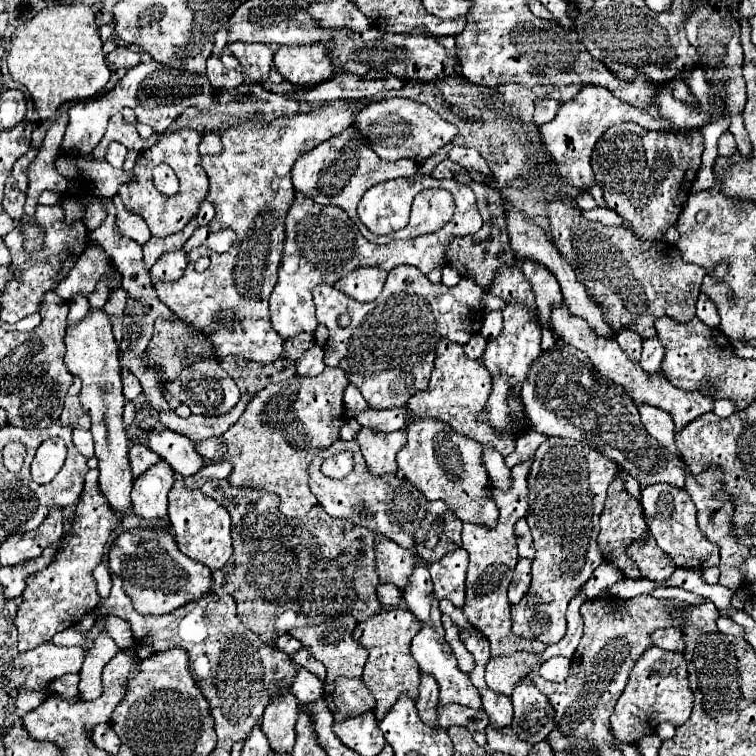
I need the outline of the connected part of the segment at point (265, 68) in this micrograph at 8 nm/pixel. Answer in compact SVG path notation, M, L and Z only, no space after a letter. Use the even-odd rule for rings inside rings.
M232 43L228 45L232 55L240 61L242 73L246 73L254 83L262 83L268 79L268 73L272 69L272 57L274 51L264 43Z

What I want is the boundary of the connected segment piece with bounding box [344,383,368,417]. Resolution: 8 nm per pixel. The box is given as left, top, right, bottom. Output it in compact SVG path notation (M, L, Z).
M350 383L350 385L346 387L346 391L344 391L344 403L346 403L346 407L350 409L350 417L354 417L354 411L360 413L360 411L366 411L366 409L368 409L364 397L360 395L360 391L358 391L352 383Z

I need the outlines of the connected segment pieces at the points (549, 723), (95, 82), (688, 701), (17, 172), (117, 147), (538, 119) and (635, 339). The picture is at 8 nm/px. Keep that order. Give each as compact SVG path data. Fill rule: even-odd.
M522 681L512 693L514 719L512 729L526 743L540 743L554 729L554 709L550 701L534 689L534 683Z
M56 5L46 7L36 13L34 19L22 23L12 35L12 49L8 53L8 71L14 81L24 85L34 99L34 107L42 119L52 119L58 107L66 101L74 99L90 99L94 97L110 79L110 69L106 57L102 53L102 41L98 35L98 27L94 23L94 13L88 5Z
M648 647L644 655L636 661L626 689L616 703L614 715L610 717L614 737L626 745L632 745L634 741L638 741L638 737L654 733L656 727L664 721L672 723L674 727L686 723L694 707L694 695L690 691L686 675L686 659L682 657L682 653Z
M30 147L30 149L28 149L28 153L26 153L26 155L22 155L22 157L14 163L12 175L14 175L14 179L16 179L16 183L18 183L18 189L20 189L20 191L26 191L26 189L28 189L28 165L30 165L30 163L32 163L32 159L36 157L36 153L38 153L38 149Z
M110 143L106 161L108 161L112 167L122 167L122 163L124 163L124 159L126 159L126 153L128 153L128 149L126 149L122 143Z
M538 99L534 101L534 123L536 125L542 125L542 123L548 123L556 117L556 111L558 111L558 101L554 99Z
M622 331L616 335L616 343L620 345L620 349L624 353L628 353L628 357L632 361L638 361L640 353L642 353L642 339L638 337L638 333L634 331Z

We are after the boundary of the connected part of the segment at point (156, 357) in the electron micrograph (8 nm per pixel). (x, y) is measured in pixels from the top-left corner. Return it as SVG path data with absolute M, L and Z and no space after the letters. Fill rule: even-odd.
M158 319L154 327L154 337L150 341L150 349L146 351L146 361L160 363L166 381L174 381L184 369L182 361L186 357L212 357L214 349L208 339L180 319L164 321Z

